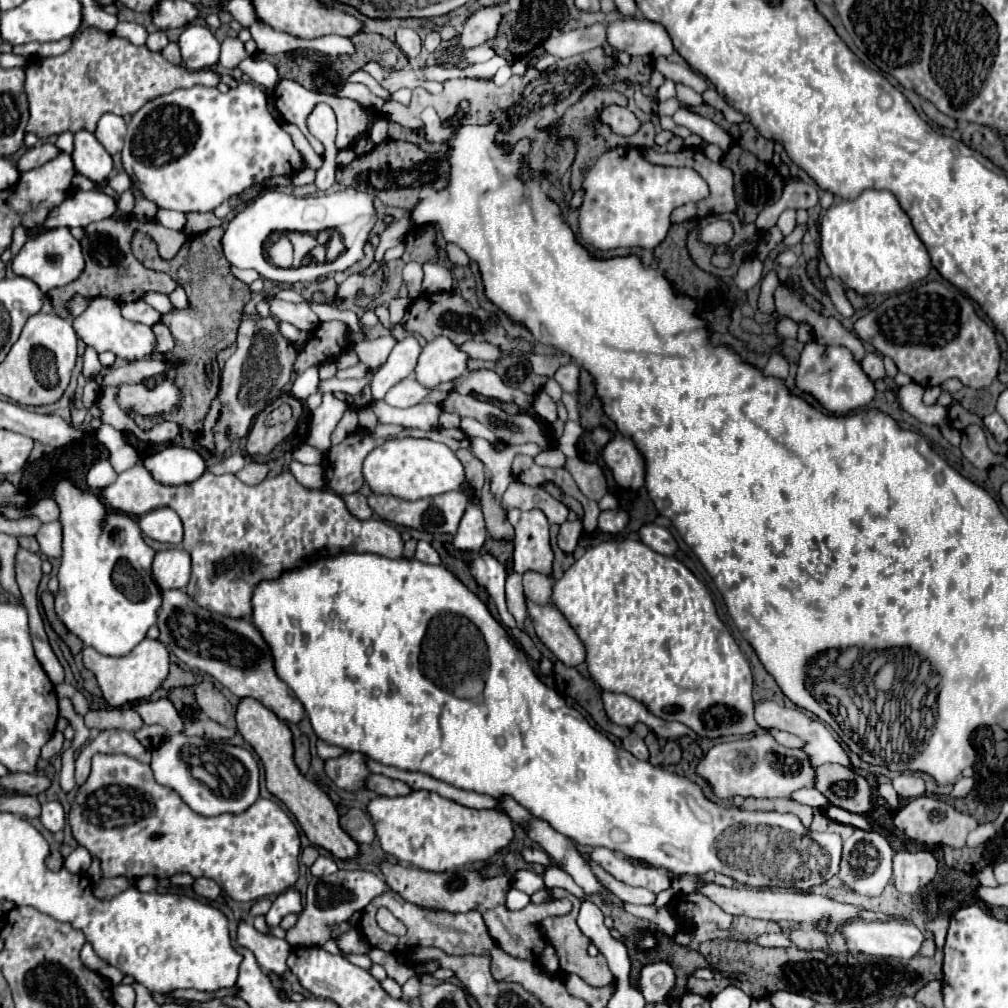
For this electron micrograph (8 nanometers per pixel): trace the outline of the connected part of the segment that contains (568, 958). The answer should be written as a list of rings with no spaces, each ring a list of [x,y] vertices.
[[[556,889],[556,895],[570,899],[572,901],[572,911],[568,915],[562,915],[562,917],[546,917],[544,921],[538,923],[538,927],[546,935],[550,945],[556,949],[556,955],[558,955],[562,971],[564,973],[576,973],[578,977],[582,977],[592,987],[606,987],[606,985],[614,983],[614,977],[612,977],[612,973],[608,969],[608,963],[606,963],[606,957],[600,955],[600,953],[596,957],[592,957],[586,951],[590,939],[576,925],[576,917],[578,917],[578,911],[580,911],[580,899],[576,895],[572,895],[572,893],[568,893],[566,889]]]

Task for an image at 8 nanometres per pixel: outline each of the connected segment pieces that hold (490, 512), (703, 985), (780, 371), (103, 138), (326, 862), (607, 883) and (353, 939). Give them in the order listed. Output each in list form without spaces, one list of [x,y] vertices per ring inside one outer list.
[[[488,481],[484,485],[480,505],[482,505],[484,519],[486,519],[488,537],[498,539],[498,541],[514,541],[514,529],[510,527],[510,523],[506,519],[506,509],[498,503],[498,499],[494,499],[494,495],[490,495]]]
[[[716,975],[714,979],[710,981],[704,981],[704,979],[696,979],[696,977],[690,977],[688,979],[688,991],[690,993],[698,993],[706,999],[712,999],[718,991],[722,991],[724,987],[730,985],[730,979],[724,977],[724,975]]]
[[[780,354],[771,355],[767,365],[763,369],[763,373],[764,375],[785,380],[789,374],[789,363]]]
[[[106,113],[100,117],[98,127],[94,131],[96,139],[104,145],[104,149],[114,155],[120,153],[122,143],[124,143],[124,133],[126,133],[126,123],[122,117],[114,115],[114,113]]]
[[[320,855],[320,857],[314,861],[314,865],[310,867],[310,871],[312,871],[312,875],[330,875],[330,873],[338,871],[338,867],[336,867],[334,859]]]
[[[580,853],[580,855],[582,855],[582,859],[588,863],[588,867],[592,869],[594,877],[596,877],[610,893],[614,893],[614,897],[618,897],[620,901],[624,901],[624,903],[636,903],[636,905],[652,905],[652,903],[654,903],[654,899],[656,899],[654,893],[650,893],[650,891],[646,891],[646,889],[642,889],[642,887],[630,887],[630,885],[626,885],[626,883],[614,879],[614,877],[612,877],[610,873],[606,873],[598,863],[594,863],[588,853]]]
[[[358,929],[344,933],[338,939],[338,947],[346,953],[368,953],[370,951],[370,945],[366,943],[366,939],[362,939],[362,933]]]

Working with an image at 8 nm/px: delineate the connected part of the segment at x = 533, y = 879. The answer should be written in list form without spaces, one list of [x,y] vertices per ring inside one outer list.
[[[528,869],[518,870],[512,879],[512,887],[532,895],[538,887],[543,887],[544,881],[541,875]]]

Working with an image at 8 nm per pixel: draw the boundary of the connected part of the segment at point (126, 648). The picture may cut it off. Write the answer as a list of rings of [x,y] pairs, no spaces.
[[[60,479],[54,483],[52,499],[60,507],[60,525],[64,533],[64,553],[58,571],[60,589],[56,593],[56,615],[70,633],[82,639],[84,645],[94,647],[98,653],[108,657],[128,655],[154,625],[158,603],[162,603],[160,587],[154,583],[150,571],[154,551],[144,543],[136,519],[128,515],[106,515],[106,505],[94,493],[76,487],[70,479]]]

